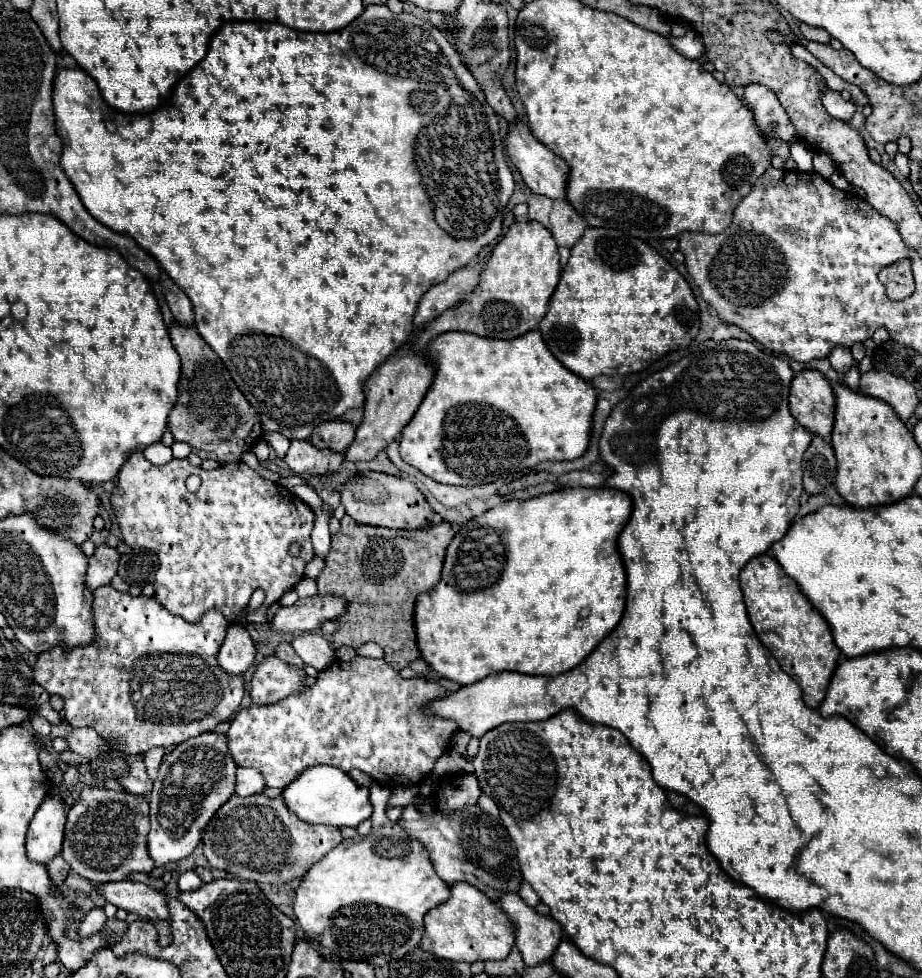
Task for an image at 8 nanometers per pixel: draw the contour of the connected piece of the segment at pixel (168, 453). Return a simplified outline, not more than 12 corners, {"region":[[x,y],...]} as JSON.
{"region":[[163,443],[145,447],[143,453],[153,465],[173,459],[171,447]]}

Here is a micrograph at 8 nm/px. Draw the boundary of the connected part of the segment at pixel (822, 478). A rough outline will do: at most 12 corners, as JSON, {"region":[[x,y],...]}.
{"region":[[815,435],[803,455],[803,489],[835,483],[835,453]]}

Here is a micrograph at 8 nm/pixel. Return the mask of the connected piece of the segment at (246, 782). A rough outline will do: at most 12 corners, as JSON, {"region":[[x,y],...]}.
{"region":[[237,769],[241,797],[263,793],[265,779],[257,769]]}

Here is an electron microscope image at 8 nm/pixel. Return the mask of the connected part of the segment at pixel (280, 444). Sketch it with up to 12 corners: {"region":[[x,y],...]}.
{"region":[[267,433],[265,441],[279,459],[289,449],[285,435]]}

